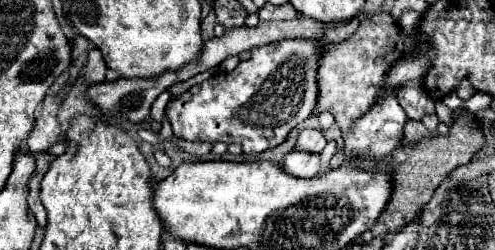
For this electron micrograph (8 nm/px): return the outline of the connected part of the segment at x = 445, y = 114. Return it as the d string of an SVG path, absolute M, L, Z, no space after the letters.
M438 100L439 102L435 103L436 106L436 114L440 120L440 122L445 123L447 126L452 126L454 123L454 119L452 117L452 110L446 107L446 105Z

